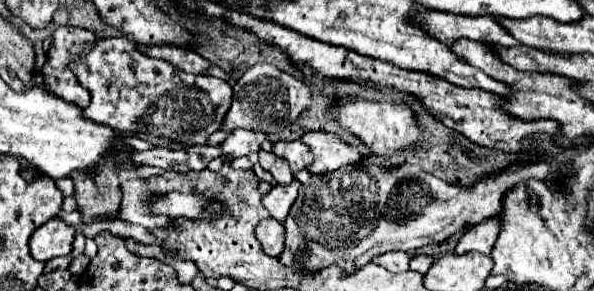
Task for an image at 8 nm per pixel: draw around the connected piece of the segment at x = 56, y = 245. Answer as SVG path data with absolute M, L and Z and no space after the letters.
M61 218L49 220L49 224L43 224L33 232L29 240L29 248L33 252L33 258L39 262L47 262L57 256L67 256L71 252L71 244L75 238L75 228L65 224Z

